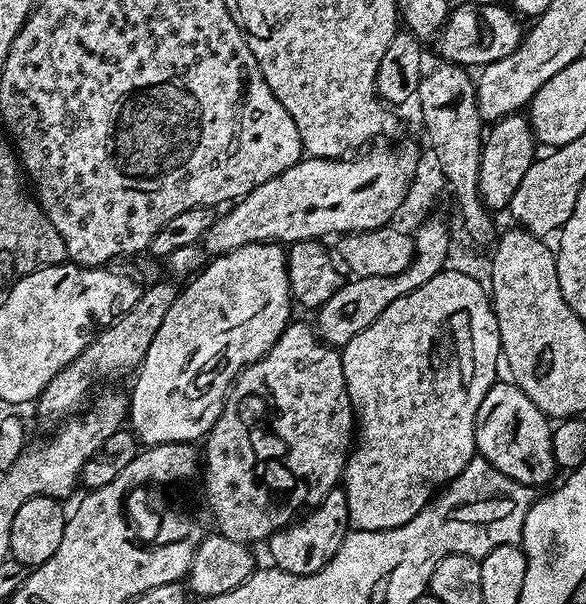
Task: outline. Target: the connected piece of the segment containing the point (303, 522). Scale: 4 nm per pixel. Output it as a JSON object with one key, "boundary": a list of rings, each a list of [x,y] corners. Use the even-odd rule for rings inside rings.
{"boundary":[[[341,489],[327,492],[325,498],[305,514],[288,526],[274,532],[267,540],[269,555],[277,562],[274,564],[278,571],[286,571],[292,575],[315,574],[316,571],[329,564],[351,527],[347,497]]]}

